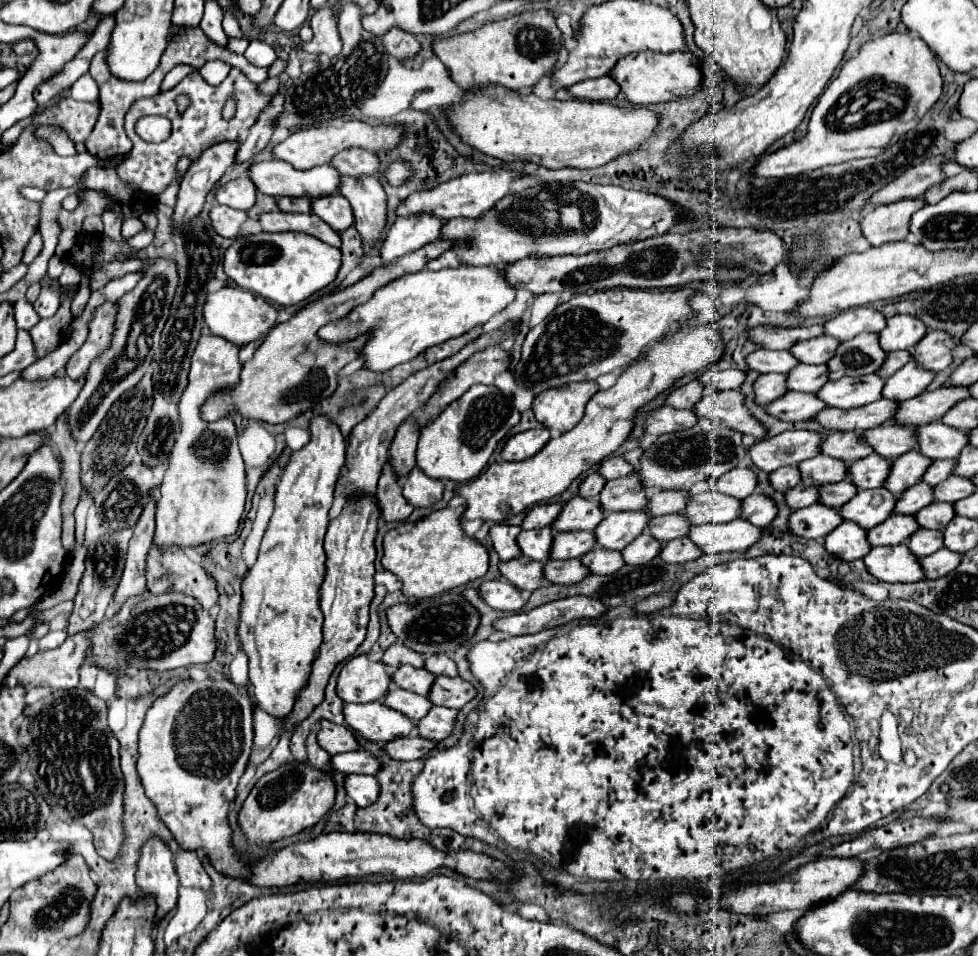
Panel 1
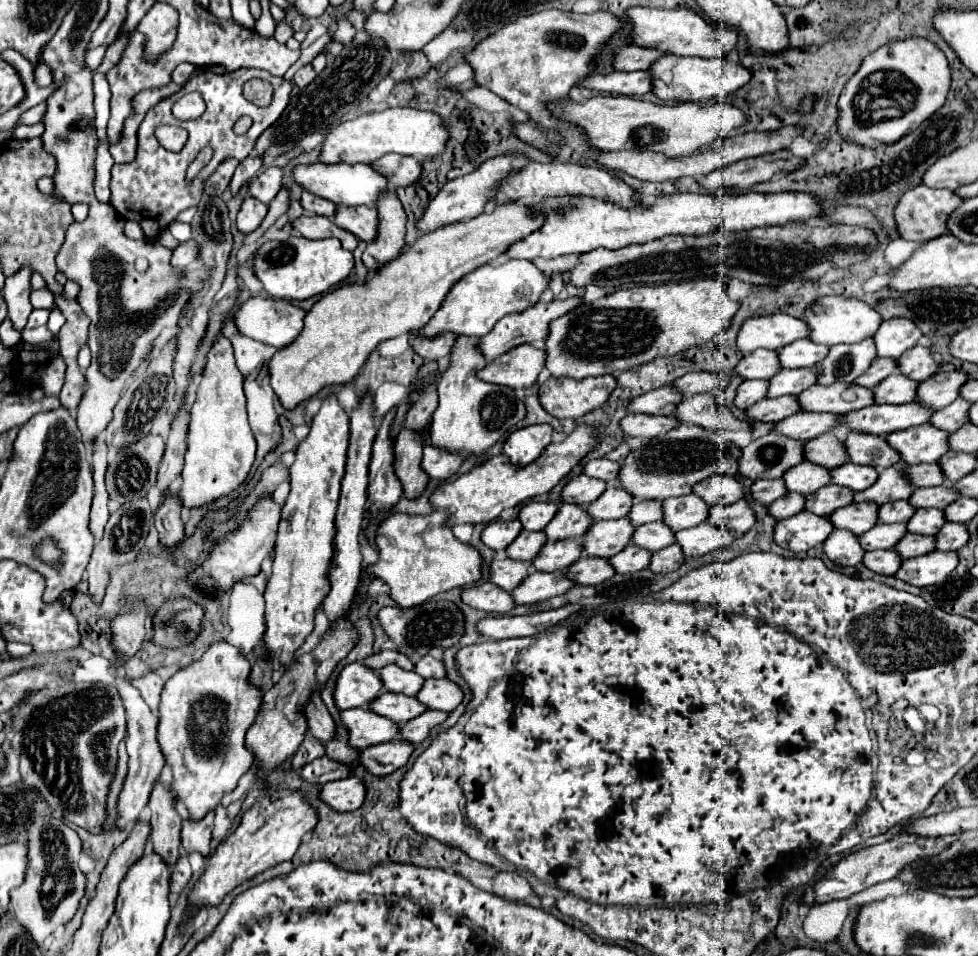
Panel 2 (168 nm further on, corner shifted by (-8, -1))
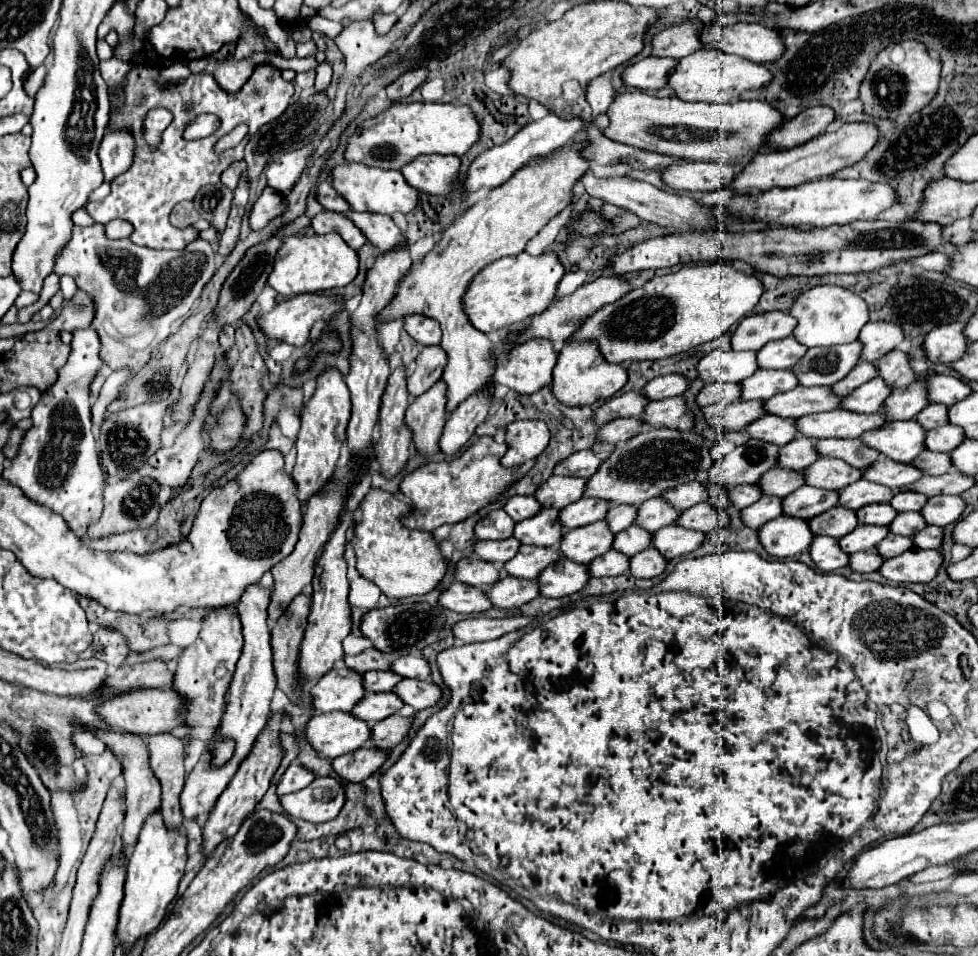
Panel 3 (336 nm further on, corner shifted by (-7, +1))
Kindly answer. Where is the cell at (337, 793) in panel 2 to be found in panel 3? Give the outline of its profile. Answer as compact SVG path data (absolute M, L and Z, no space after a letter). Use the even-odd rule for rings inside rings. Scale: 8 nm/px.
M315 778L307 788L283 796L279 802L291 818L321 824L333 820L343 808L343 786L335 778Z

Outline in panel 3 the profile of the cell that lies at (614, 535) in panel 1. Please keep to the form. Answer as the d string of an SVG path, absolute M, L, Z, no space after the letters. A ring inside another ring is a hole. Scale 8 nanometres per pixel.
M599 520L589 526L565 530L561 536L559 552L577 564L587 564L611 550L611 538L611 530L607 530L607 526L603 526L603 520Z

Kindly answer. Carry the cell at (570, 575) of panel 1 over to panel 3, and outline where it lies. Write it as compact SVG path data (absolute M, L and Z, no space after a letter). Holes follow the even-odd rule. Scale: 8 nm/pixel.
M505 576L503 580L499 578L487 592L487 598L495 608L519 608L533 598L539 596L539 586L535 586L535 580L523 582L521 578L511 578Z

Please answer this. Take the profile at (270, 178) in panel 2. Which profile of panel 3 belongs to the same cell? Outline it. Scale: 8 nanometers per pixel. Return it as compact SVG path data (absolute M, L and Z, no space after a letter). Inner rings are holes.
M309 142L289 154L279 156L267 168L267 182L271 188L287 194L301 178L303 170L309 164L309 158L315 154L315 144Z

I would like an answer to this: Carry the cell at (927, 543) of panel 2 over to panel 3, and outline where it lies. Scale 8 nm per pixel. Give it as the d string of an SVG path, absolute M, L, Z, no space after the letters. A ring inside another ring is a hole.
M887 534L887 538L883 538L877 546L875 552L883 558L891 558L891 556L899 556L905 550L911 550L911 538L909 536L895 536L895 534Z

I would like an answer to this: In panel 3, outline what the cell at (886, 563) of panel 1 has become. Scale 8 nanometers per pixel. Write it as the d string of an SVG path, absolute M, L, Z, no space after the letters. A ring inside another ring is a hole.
M867 550L867 552L859 552L859 554L851 554L849 556L849 568L853 572L875 572L879 566L883 564L883 558L877 556L875 552Z

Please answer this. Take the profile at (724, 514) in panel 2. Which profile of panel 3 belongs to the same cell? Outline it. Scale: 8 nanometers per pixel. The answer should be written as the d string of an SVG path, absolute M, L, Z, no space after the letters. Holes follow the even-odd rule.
M699 502L679 514L675 520L677 526L689 528L689 530L699 530L699 532L711 532L717 524L723 522L723 516L711 506L709 502Z

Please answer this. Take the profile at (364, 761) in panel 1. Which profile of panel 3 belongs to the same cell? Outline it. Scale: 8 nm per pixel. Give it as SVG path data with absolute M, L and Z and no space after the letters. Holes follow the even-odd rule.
M293 762L293 764L285 770L285 774L281 776L281 780L279 780L279 784L277 784L277 796L285 796L285 794L289 794L289 792L303 790L303 788L309 786L313 780L315 780L315 776L313 776L309 770L305 770L305 768L299 766L297 762Z

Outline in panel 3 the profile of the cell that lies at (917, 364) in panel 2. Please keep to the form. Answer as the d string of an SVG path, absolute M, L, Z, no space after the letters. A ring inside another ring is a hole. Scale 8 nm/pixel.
M891 350L891 354L875 360L875 368L879 370L879 376L889 388L905 388L915 380L907 354L899 350Z

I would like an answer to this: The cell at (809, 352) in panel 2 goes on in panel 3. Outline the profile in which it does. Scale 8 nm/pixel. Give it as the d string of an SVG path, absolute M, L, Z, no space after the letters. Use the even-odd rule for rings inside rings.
M787 336L783 340L767 342L757 352L757 362L759 362L759 368L791 368L805 352L807 348L795 342L793 336Z

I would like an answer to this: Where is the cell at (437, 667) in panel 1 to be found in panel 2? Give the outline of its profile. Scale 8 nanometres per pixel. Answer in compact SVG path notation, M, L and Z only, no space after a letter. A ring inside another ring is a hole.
M424 656L416 662L414 670L424 676L424 678L446 678L446 666L442 660L432 658L432 656Z

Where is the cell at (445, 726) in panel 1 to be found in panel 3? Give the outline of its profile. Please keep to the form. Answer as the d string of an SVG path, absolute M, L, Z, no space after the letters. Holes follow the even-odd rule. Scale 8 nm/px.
M401 716L385 718L371 726L371 742L379 750L389 750L403 740L409 726L411 726L411 718L401 718Z

